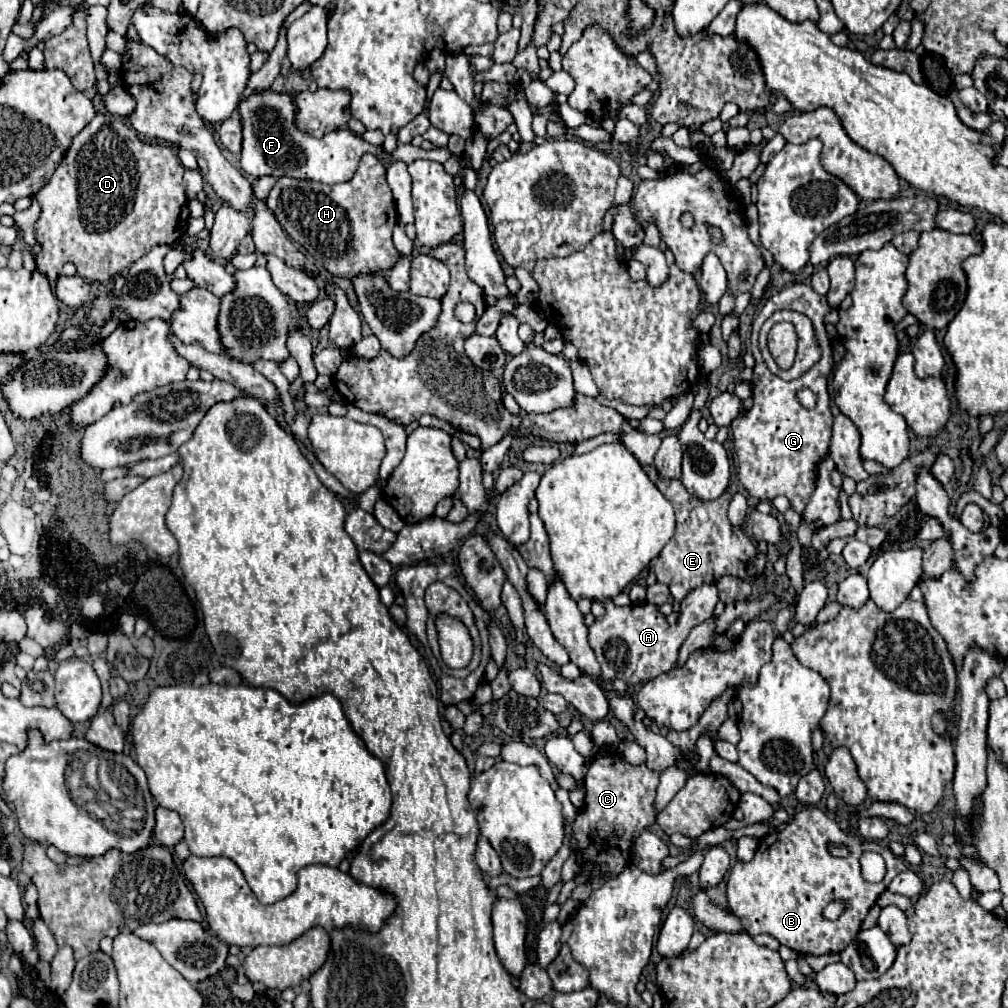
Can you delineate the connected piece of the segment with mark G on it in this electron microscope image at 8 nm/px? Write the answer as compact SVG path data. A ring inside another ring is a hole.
M804 284L788 286L788 288L780 290L778 294L774 294L764 304L760 314L754 318L754 328L752 328L752 354L756 358L754 378L752 378L754 406L752 406L752 410L744 412L744 416L740 416L732 422L734 448L738 454L738 476L740 476L742 486L750 492L750 496L754 496L758 500L772 500L782 494L790 500L790 504L800 514L802 514L810 494L814 492L814 486L816 486L814 468L828 454L830 434L832 434L828 376L832 372L834 358L832 358L832 346L830 346L826 326L824 326L828 312L830 312L830 306L828 306L826 298L816 294L810 286L804 286ZM778 310L796 310L796 312L810 316L814 322L814 328L816 328L820 348L822 348L822 360L818 364L814 364L814 368L810 372L806 372L804 376L800 376L798 380L792 380L792 382L786 382L768 370L768 366L758 350L758 342L756 342L756 334L760 332L762 324ZM800 388L810 388L814 392L814 396L816 396L814 410L808 410L798 402L796 392Z

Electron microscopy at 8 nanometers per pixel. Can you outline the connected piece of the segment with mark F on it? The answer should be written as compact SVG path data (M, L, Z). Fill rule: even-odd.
M278 92L254 94L238 106L238 112L242 116L242 126L244 126L240 166L246 174L254 178L260 178L264 174L274 174L276 178L290 176L300 180L316 180L322 184L338 184L354 176L358 166L358 156L362 156L364 152L376 154L386 168L394 160L400 160L409 165L412 160L417 159L446 162L450 158L448 148L426 152L412 144L400 144L394 152L386 152L382 146L372 146L350 130L334 130L334 132L328 132L324 138L314 138L296 128L294 124L296 106L294 106L292 94L278 94Z

